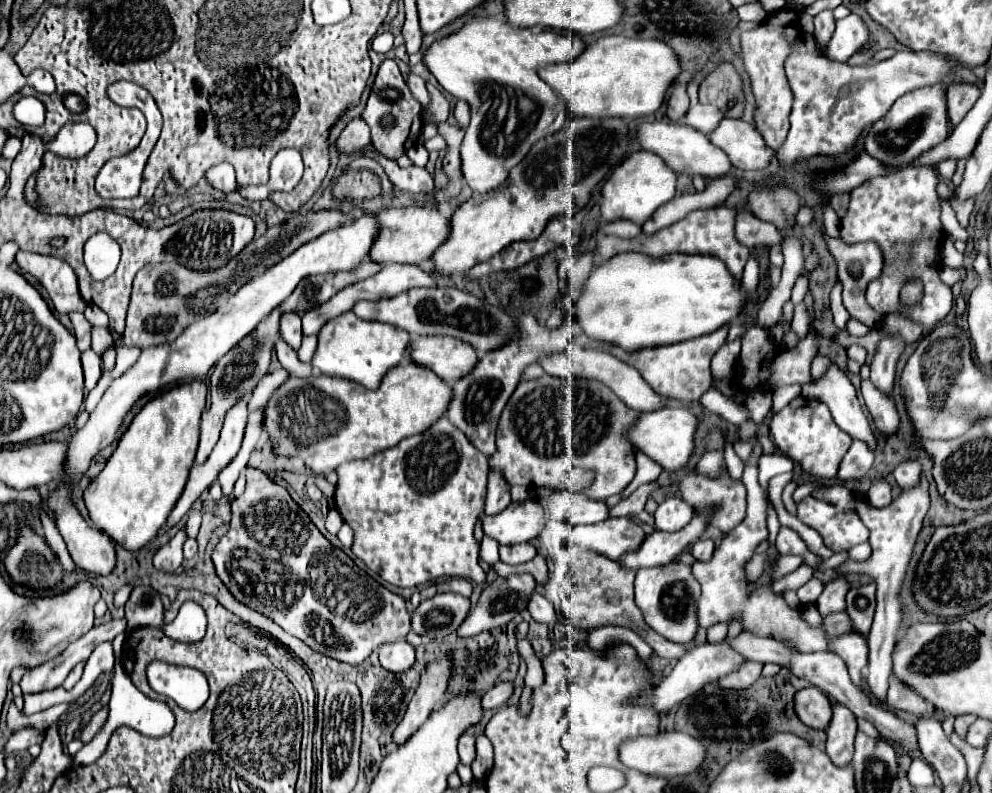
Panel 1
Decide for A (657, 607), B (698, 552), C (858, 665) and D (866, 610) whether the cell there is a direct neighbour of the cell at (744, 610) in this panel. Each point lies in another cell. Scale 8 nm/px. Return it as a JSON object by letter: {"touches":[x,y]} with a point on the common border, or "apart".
{"A":{"touches":[700,594]},"B":{"touches":[709,559]},"C":{"touches":[837,637]},"D":{"touches":[850,619]}}

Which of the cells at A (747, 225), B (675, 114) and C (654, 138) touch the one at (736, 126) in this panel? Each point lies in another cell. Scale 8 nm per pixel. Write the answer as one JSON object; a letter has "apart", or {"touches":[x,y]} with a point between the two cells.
{"A":"apart","B":"apart","C":{"touches":[721,148]}}

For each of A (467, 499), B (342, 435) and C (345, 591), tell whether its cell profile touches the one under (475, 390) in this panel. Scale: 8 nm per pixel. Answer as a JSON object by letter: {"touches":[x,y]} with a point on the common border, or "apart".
{"A":{"touches":[465,436]},"B":{"touches":[450,400]},"C":"apart"}

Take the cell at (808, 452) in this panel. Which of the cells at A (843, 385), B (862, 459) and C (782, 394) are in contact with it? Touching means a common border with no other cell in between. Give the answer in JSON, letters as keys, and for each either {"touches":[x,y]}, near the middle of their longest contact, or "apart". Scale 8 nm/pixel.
{"A":{"touches":[831,414]},"B":{"touches":[843,457]},"C":{"touches":[786,405]}}

